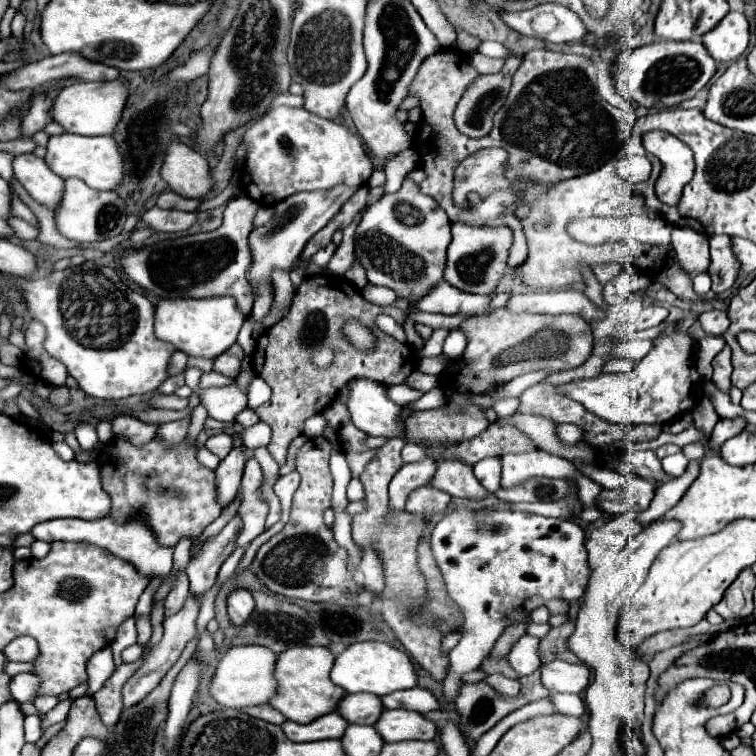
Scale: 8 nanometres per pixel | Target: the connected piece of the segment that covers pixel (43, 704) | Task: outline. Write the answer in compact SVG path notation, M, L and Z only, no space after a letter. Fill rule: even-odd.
M39 696L39 698L35 700L35 708L37 708L41 714L47 714L57 702L59 702L57 696L55 696L55 698L53 698L53 696Z

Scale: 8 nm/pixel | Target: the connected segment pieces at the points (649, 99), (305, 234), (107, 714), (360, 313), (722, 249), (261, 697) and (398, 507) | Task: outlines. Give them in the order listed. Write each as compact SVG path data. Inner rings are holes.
M659 40L653 44L645 44L631 52L623 52L613 66L613 78L617 82L619 92L635 100L639 106L677 106L687 98L693 98L697 90L701 90L715 74L715 60L707 54L701 42L675 42L675 40Z
M331 188L327 192L299 192L289 196L287 200L281 200L275 204L275 216L271 222L267 222L265 226L253 228L253 232L249 234L249 248L251 248L251 256L253 256L253 264L249 268L249 280L253 286L253 294L257 294L257 284L261 280L269 280L273 268L283 268L283 270L291 270L291 264L299 258L299 252L303 250L303 246L307 244L307 240L319 232L343 206L343 202L347 198L353 196L353 192L357 192L359 188Z
M143 656L139 658L137 664L121 664L115 674L107 680L107 684L93 696L93 702L97 706L97 712L107 728L113 728L117 724L117 714L123 710L123 700L121 700L121 688L123 684L139 670L139 664L143 664Z
M315 274L303 278L289 314L257 338L257 346L253 350L253 370L269 384L272 394L255 412L273 430L273 438L267 450L279 466L285 464L287 448L303 432L305 420L331 406L339 388L343 388L351 378L365 376L385 386L395 386L403 384L407 376L417 368L417 360L411 360L413 354L409 352L409 346L403 342L393 342L393 336L385 336L375 326L375 316L379 312L389 312L399 320L403 318L397 306L385 310L367 302L361 292L345 278ZM347 318L357 318L375 332L377 348L373 352L361 354L341 338L341 328ZM309 342L325 342L327 346L331 342L331 348L335 350L335 362L329 368L317 368L312 362Z
M714 235L708 237L709 250L711 250L711 264L708 273L713 280L713 292L721 294L729 290L739 274L739 262L731 250L731 238L727 235Z
M233 646L227 650L227 654L221 658L217 672L211 682L211 696L225 708L241 710L245 706L257 706L267 704L271 696L275 696L277 684L275 684L275 660L277 654L273 654L269 648L263 646Z
M425 458L413 464L403 464L403 468L393 476L388 486L393 512L407 512L405 505L409 494L417 488L429 486L429 480L435 476L435 470L437 470L437 462L433 458Z

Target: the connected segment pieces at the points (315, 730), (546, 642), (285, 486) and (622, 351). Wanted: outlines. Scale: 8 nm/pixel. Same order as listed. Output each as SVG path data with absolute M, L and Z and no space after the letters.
M339 712L325 714L311 724L297 724L297 722L285 722L281 728L293 742L315 742L315 740L327 740L327 738L341 738L347 730L347 720L339 716Z
M567 622L559 628L551 628L551 632L539 642L539 658L541 664L551 662L551 660L569 660L571 664L579 664L577 656L573 652L567 652L567 636L571 636L575 624Z
M291 472L291 474L287 474L287 476L281 476L281 478L275 482L275 486L273 486L273 490L275 490L275 494L279 496L281 506L283 506L283 516L281 516L281 522L283 522L283 524L289 520L291 500L293 500L293 494L295 494L297 488L299 488L299 472Z
M633 340L633 342L623 342L611 350L611 358L631 358L639 362L645 358L651 350L651 340Z

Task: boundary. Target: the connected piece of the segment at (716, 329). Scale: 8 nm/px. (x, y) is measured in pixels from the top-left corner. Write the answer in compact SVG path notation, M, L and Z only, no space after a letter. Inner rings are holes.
M709 310L709 312L703 312L699 316L701 320L701 326L707 334L713 334L713 336L723 336L723 332L727 332L729 328L729 318L727 318L727 312L721 312L721 310Z

